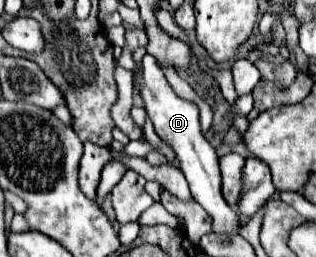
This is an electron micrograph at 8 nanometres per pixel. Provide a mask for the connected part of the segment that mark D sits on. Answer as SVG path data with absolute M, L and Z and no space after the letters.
M145 54L141 60L141 66L137 66L135 74L139 78L139 94L145 102L147 116L149 116L157 136L175 150L177 160L179 160L179 168L189 182L193 198L203 206L203 210L213 220L213 232L225 234L225 236L237 236L239 228L241 228L239 212L235 208L231 208L221 194L219 156L217 156L215 148L203 138L203 132L199 126L199 108L193 102L187 102L173 92L161 66L157 64L157 60L153 56Z

